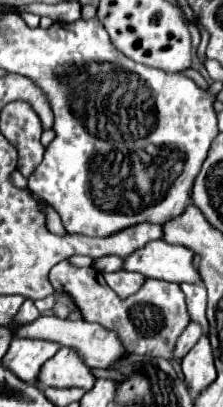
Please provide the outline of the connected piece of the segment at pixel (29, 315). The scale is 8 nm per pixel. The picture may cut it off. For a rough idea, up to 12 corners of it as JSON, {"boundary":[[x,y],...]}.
{"boundary":[[30,299],[22,303],[16,321],[34,321],[40,313]]}

